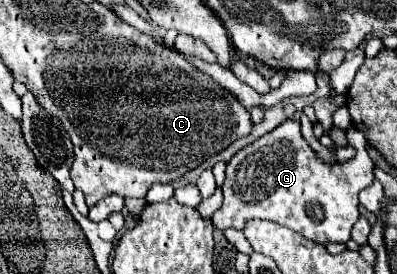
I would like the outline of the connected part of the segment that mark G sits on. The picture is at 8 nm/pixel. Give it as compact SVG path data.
M286 119L270 133L256 139L252 145L238 151L226 165L226 179L222 185L224 203L212 217L214 227L220 231L224 231L228 227L242 231L246 221L250 221L250 219L268 219L268 221L280 223L280 225L304 235L310 241L318 241L322 245L330 243L330 241L332 243L346 243L350 239L352 225L360 217L358 193L362 189L370 187L374 181L374 165L366 153L367 141L363 133L350 127L346 130L346 134L348 144L356 149L356 157L350 161L342 161L342 163L322 161L318 157L318 153L302 137L300 121L294 121L294 119Z

